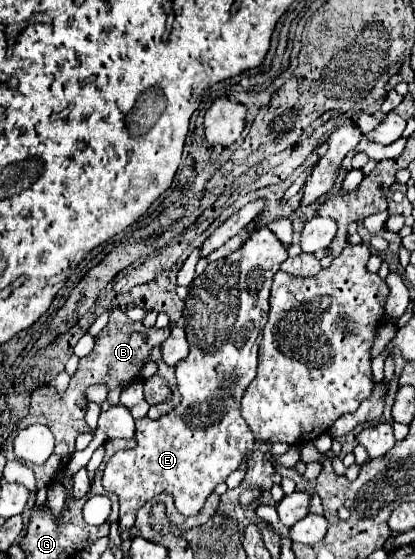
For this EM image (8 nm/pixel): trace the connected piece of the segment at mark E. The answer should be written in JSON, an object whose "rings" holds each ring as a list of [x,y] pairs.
{"rings":[[[259,227],[251,237],[231,255],[209,263],[205,273],[193,279],[185,299],[185,333],[189,341],[189,355],[177,363],[177,387],[181,403],[159,419],[137,421],[137,447],[129,451],[117,451],[105,465],[103,487],[119,497],[119,533],[129,531],[135,523],[137,511],[155,495],[169,493],[175,499],[177,511],[183,515],[195,515],[205,499],[213,493],[215,485],[225,483],[245,455],[251,455],[255,439],[251,429],[241,417],[241,397],[247,385],[255,379],[257,371],[257,349],[261,343],[263,327],[269,319],[269,291],[271,279],[279,271],[279,265],[287,259],[287,247],[267,229]]]}

